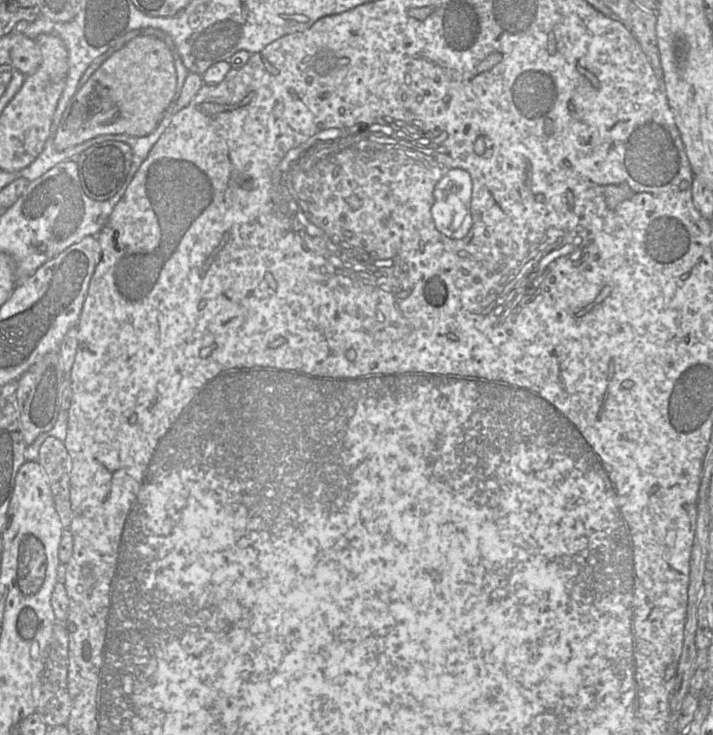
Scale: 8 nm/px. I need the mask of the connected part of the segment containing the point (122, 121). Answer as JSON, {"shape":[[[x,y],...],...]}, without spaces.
{"shape":[[[150,35],[122,37],[106,52],[106,60],[78,89],[62,115],[54,134],[58,151],[105,134],[149,135],[173,102],[176,69],[171,50],[161,39]]]}

